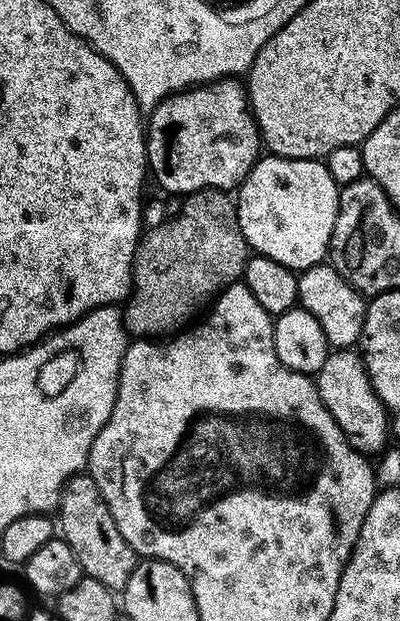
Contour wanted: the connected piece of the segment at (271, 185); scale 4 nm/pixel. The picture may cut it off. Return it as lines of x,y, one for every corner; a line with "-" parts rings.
266,154
258,159
251,173
236,188
239,229
243,229
243,237
256,254
271,257
271,261
279,261
279,265
287,265
295,272
303,272
328,256
338,194
339,185
321,159
285,159
281,155

